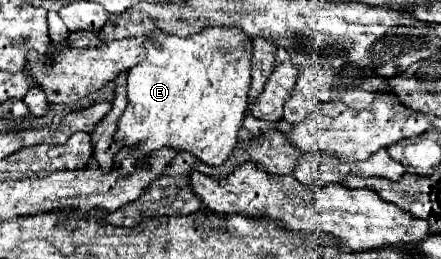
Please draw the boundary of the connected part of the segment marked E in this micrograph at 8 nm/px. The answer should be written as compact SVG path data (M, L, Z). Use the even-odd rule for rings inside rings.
M204 28L204 32L192 38L166 36L156 32L152 38L148 38L146 58L128 72L128 108L122 114L114 134L114 142L124 148L134 148L130 156L120 160L120 174L128 176L136 166L146 168L148 156L160 148L190 152L208 166L224 164L236 146L236 136L242 128L242 120L248 108L248 90L252 82L250 58L252 44L236 28ZM154 40L160 42L162 48L154 48Z

